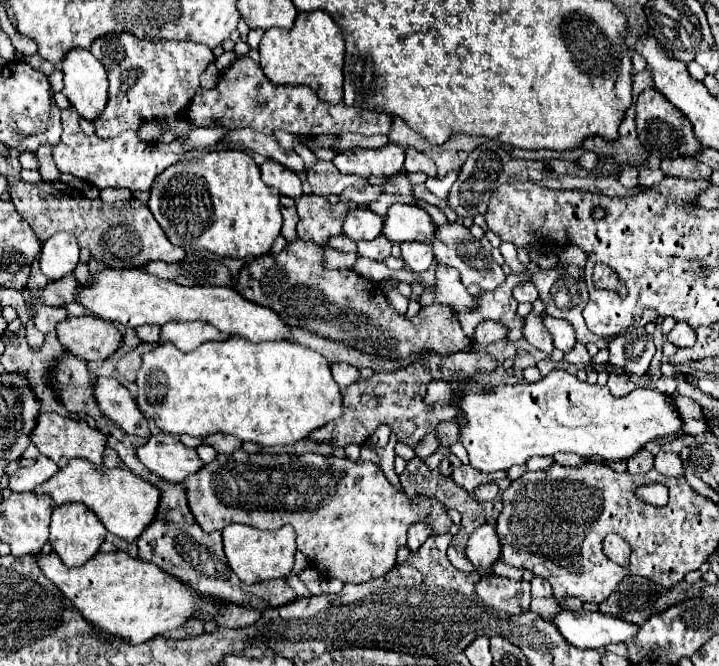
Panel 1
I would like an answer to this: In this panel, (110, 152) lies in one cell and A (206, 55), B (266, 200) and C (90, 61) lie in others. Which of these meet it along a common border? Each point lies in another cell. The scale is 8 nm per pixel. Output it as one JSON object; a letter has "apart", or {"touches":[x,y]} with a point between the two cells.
{"A":{"touches":[115,135]},"B":{"touches":[161,173]},"C":{"touches":[76,110]}}

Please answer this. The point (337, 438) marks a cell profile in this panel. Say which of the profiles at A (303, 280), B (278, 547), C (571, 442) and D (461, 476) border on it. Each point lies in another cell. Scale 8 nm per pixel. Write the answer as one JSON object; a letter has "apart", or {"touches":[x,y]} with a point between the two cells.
{"A":{"touches":[451,354]},"B":"apart","C":{"touches":[438,404]},"D":"apart"}

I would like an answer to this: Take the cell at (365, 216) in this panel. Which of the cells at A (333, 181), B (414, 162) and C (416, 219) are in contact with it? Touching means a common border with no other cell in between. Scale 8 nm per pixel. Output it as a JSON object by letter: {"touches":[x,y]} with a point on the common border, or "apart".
{"A":"apart","B":"apart","C":{"touches":[382,224]}}

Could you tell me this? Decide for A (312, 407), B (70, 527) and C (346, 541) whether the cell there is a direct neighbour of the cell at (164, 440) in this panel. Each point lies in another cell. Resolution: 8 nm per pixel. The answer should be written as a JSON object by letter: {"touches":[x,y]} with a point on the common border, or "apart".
{"A":{"touches":[171,433]},"B":"apart","C":{"touches":[193,473]}}

